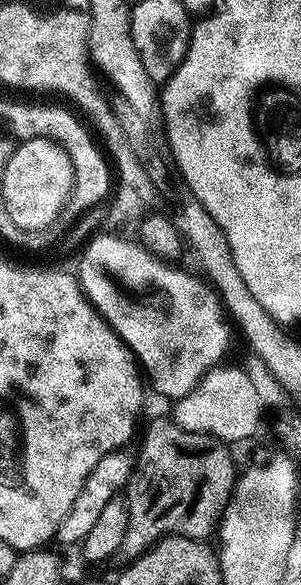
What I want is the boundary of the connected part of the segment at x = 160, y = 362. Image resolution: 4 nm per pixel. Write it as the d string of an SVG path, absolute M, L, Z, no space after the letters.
M101 232L88 239L84 247L85 255L81 258L81 270L79 269L81 289L109 327L129 345L148 385L152 389L154 386L165 398L186 398L201 386L206 375L222 361L221 296L204 277L196 278L195 275L180 270L172 261L158 257L140 241L132 242L123 237L127 236L117 232Z

